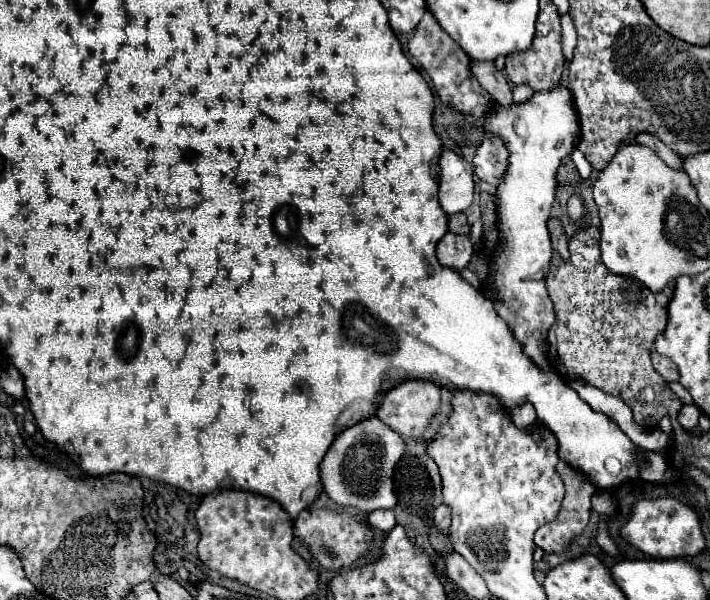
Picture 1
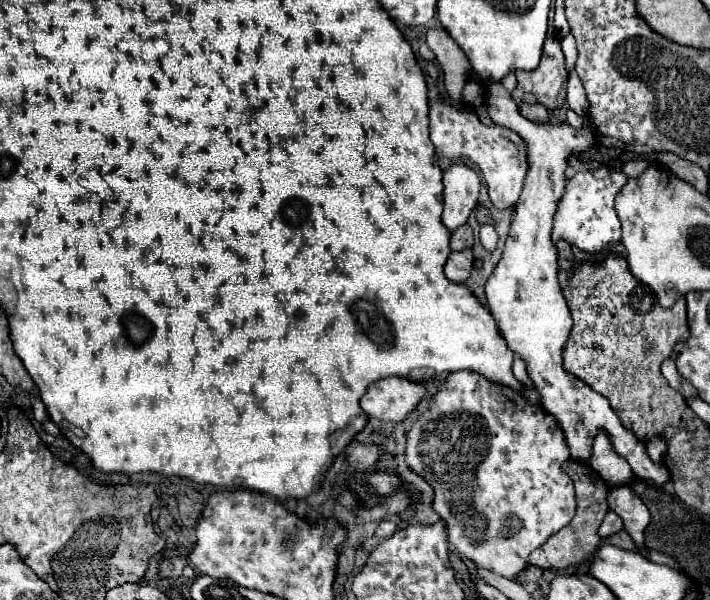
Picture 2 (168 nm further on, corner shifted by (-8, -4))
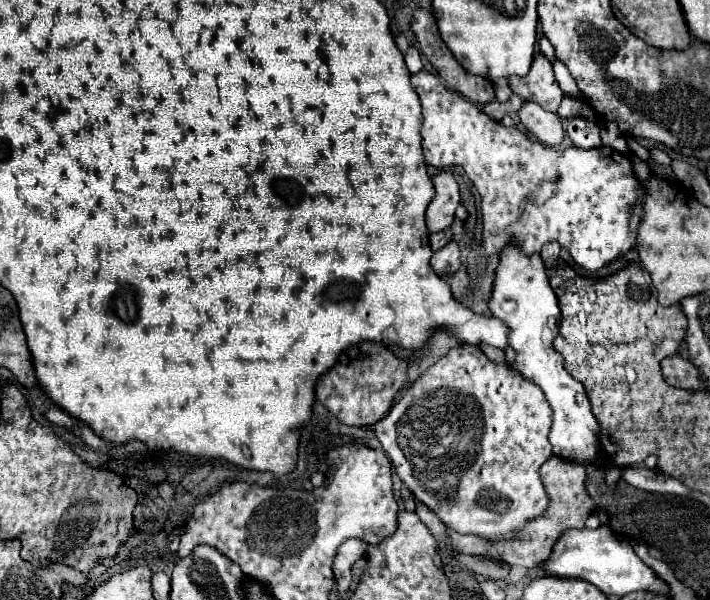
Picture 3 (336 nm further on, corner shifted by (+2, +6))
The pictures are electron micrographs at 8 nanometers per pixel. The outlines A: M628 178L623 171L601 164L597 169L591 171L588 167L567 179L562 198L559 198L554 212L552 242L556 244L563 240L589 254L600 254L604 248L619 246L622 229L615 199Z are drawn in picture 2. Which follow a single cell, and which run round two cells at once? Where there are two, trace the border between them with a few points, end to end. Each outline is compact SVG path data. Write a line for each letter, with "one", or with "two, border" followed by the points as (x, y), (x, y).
A: one

